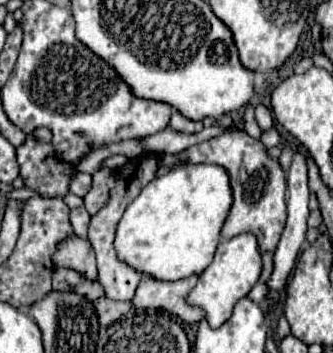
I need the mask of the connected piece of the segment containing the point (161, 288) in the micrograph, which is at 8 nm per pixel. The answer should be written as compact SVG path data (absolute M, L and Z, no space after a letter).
M191 275L179 281L159 281L155 277L143 277L135 297L133 297L133 307L135 311L145 311L145 309L165 309L177 317L181 317L187 323L199 323L205 319L203 309L193 307L187 303L189 291L195 287L199 275Z

